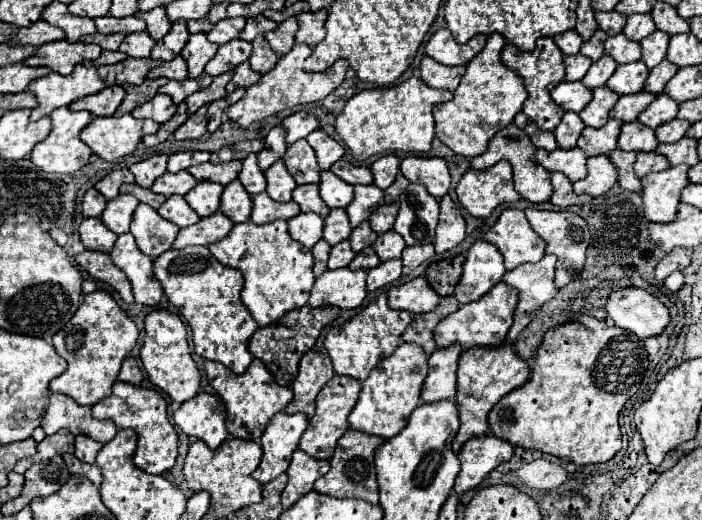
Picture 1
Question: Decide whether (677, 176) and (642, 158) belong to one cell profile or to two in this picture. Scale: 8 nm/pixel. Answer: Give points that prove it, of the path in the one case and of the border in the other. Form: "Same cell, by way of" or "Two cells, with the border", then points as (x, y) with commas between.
Two cells, with the border (641, 178), (643, 178), (645, 175), (648, 175), (649, 173), (665, 171), (665, 169), (668, 169), (670, 166)

